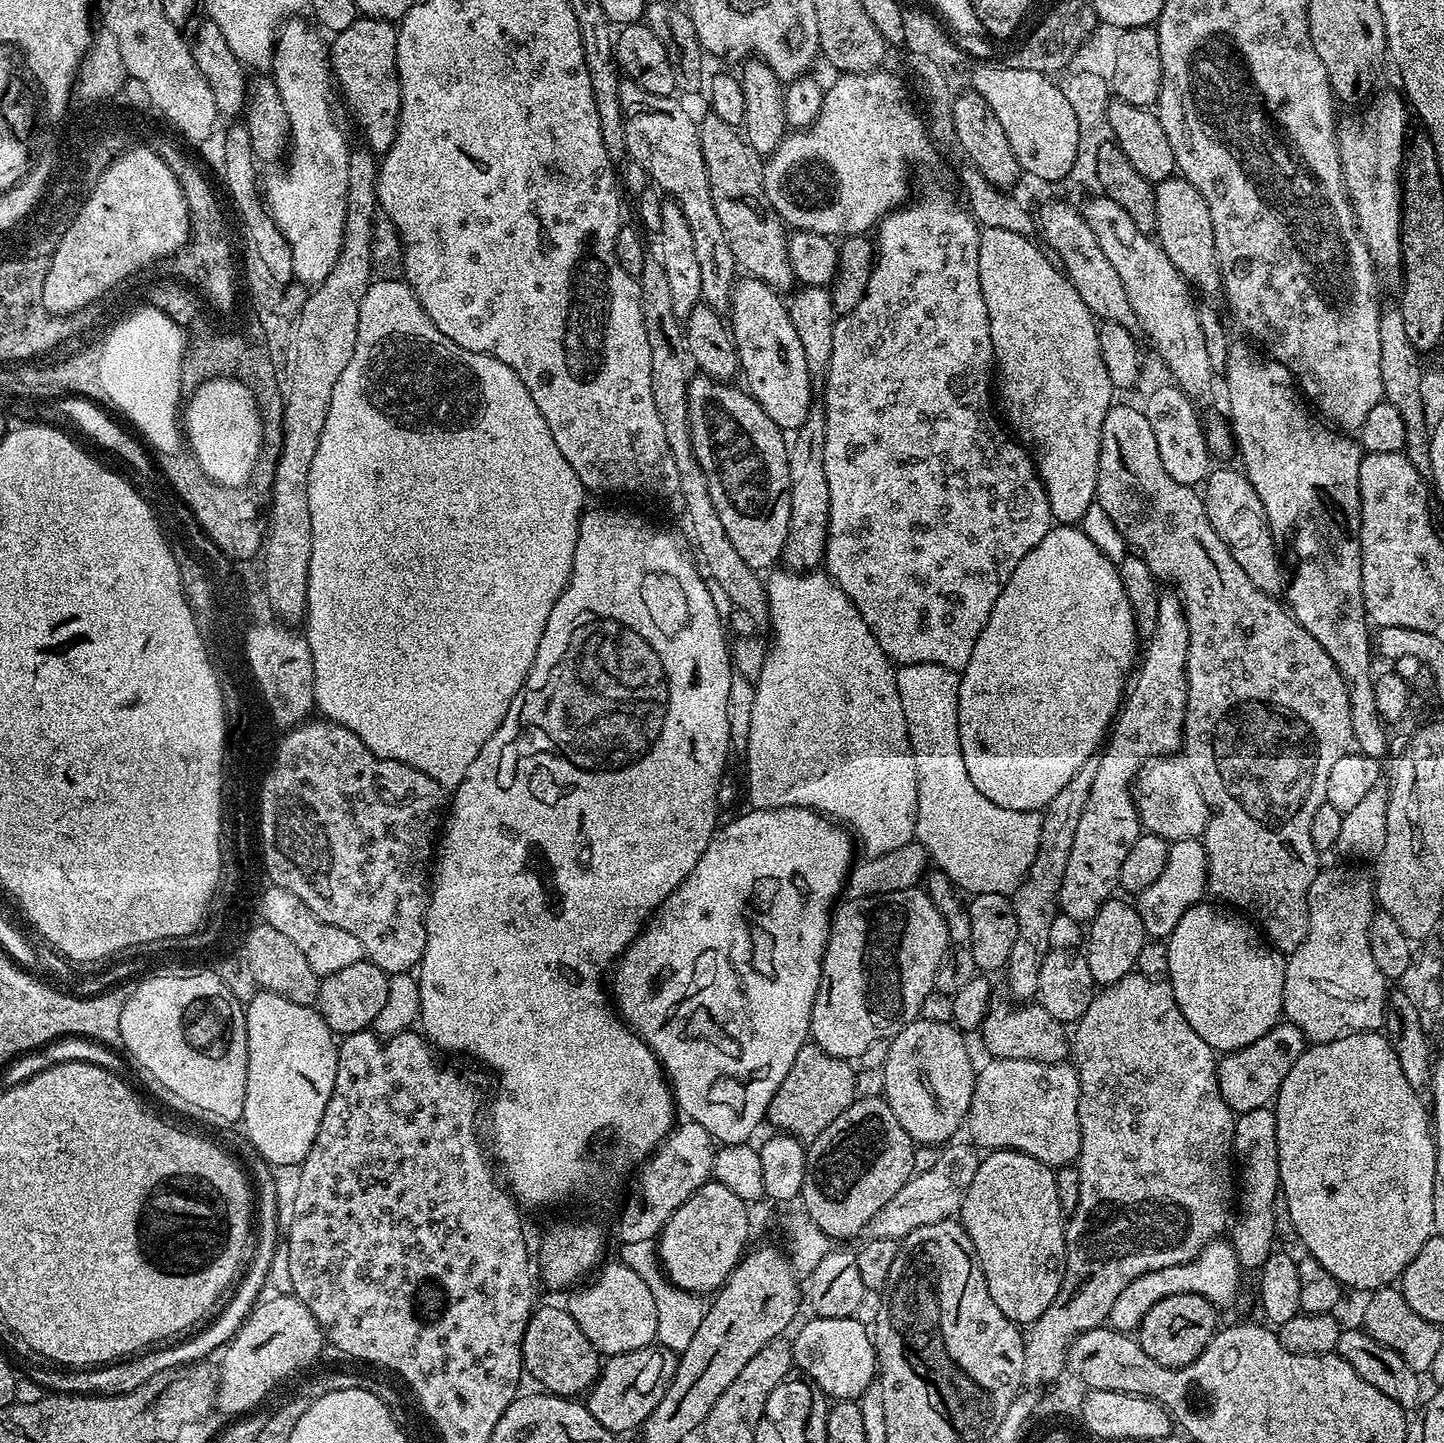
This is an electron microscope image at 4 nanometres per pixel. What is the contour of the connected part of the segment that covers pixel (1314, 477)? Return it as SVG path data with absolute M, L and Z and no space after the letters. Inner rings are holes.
M1229 343L1226 366L1222 373L1224 388L1228 391L1226 419L1234 437L1234 448L1238 456L1240 452L1244 475L1254 486L1258 498L1262 498L1262 506L1266 510L1274 542L1277 546L1282 545L1288 575L1287 607L1318 642L1318 646L1322 646L1322 650L1330 654L1330 662L1338 666L1338 674L1342 674L1350 698L1350 726L1355 747L1363 755L1377 758L1376 756L1387 750L1388 736L1384 733L1385 719L1378 714L1377 703L1374 702L1374 671L1372 672L1371 668L1374 646L1370 641L1370 632L1368 636L1370 621L1364 611L1362 594L1362 558L1358 539L1358 470L1362 449L1351 435L1329 426L1309 411L1305 401L1298 395L1290 370L1286 370L1286 366L1271 358L1265 358L1251 343L1248 344Z

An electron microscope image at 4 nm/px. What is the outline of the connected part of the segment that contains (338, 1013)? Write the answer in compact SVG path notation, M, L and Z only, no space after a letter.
M365 958L323 977L320 981L320 993L315 1007L321 1018L330 1026L330 1030L340 1038L371 1029L376 1023L382 1006L386 1006L389 973L382 971L378 965Z

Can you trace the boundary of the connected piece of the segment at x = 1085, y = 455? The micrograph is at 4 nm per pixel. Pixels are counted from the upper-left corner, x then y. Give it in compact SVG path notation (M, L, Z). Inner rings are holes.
M984 228L981 231L980 245L978 246L978 278L980 279L982 298L986 302L986 314L990 318L994 380L995 383L1000 383L1000 396L998 392L999 411L1002 416L1002 411L1004 411L1005 417L1003 416L1003 419L1006 421L1007 427L1014 433L1015 439L1030 450L1032 463L1036 466L1036 474L1040 477L1040 481L1044 483L1044 490L1048 495L1053 521L1057 525L1075 525L1082 520L1083 515L1086 514L1087 507L1096 498L1098 450L1100 449L1100 439L1102 438L1102 422L1106 422L1108 409L1114 403L1114 397L1112 397L1114 389L1110 382L1110 374L1106 374L1106 366L1102 362L1102 350L1098 350L1098 321L1096 317L1086 306L1086 302L1082 302L1082 298L1078 298L1078 290L1074 290L1074 286L1068 281L1068 277L1050 259L1049 253L1039 243L1036 245L1034 241L1035 239L1014 233L1013 230Z

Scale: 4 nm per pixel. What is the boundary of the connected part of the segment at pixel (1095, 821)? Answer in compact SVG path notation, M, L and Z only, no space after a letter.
M1175 591L1163 593L1158 602L1158 624L1154 634L1147 637L1148 649L1143 649L1138 671L1127 689L1122 707L1110 729L1110 735L1099 753L1098 774L1094 777L1094 786L1090 790L1090 799L1082 818L1078 821L1078 830L1074 830L1074 847L1070 849L1070 862L1066 862L1066 874L1062 874L1062 886L1058 897L1061 913L1079 922L1090 922L1098 910L1108 900L1113 899L1119 885L1119 871L1122 862L1137 838L1141 836L1140 816L1136 813L1134 799L1134 781L1144 761L1158 756L1171 756L1181 751L1184 742L1184 719L1186 718L1186 698L1188 697L1188 675L1186 658L1188 657L1188 627L1184 617L1184 608Z

